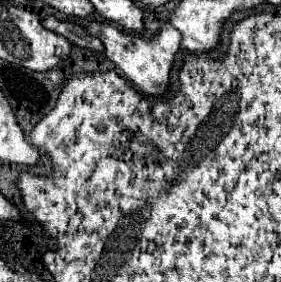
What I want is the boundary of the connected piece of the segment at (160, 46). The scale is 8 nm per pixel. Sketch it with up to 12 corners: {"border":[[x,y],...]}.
{"border":[[108,23],[88,33],[146,95],[166,95],[182,35],[164,23],[154,39]]}

